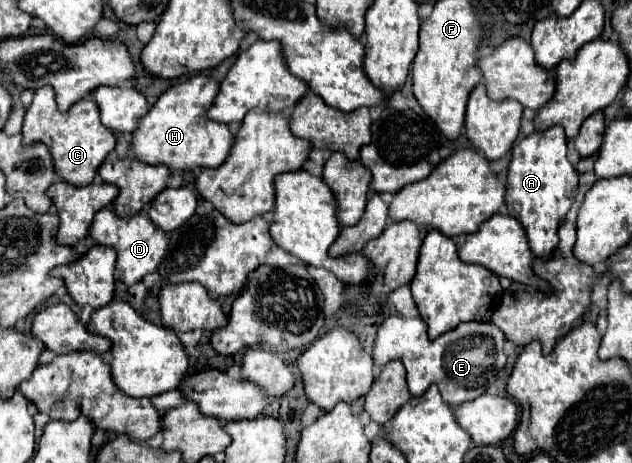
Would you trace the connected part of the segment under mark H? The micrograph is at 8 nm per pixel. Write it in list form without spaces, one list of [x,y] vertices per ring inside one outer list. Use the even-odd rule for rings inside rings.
[[[196,74],[172,88],[168,88],[158,102],[148,110],[146,118],[138,122],[130,140],[130,150],[136,160],[146,164],[164,164],[170,174],[194,170],[194,168],[216,168],[230,154],[234,136],[226,124],[204,118],[204,112],[218,94],[218,82],[206,74]]]

